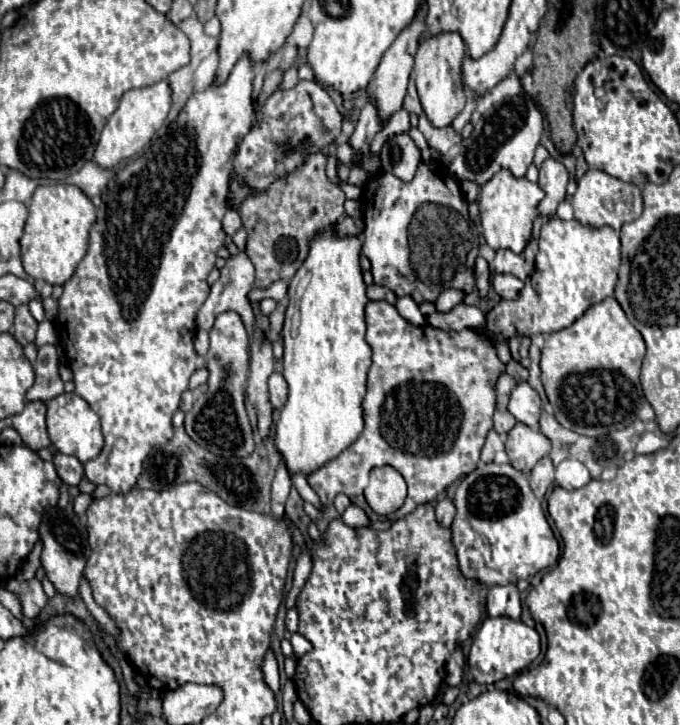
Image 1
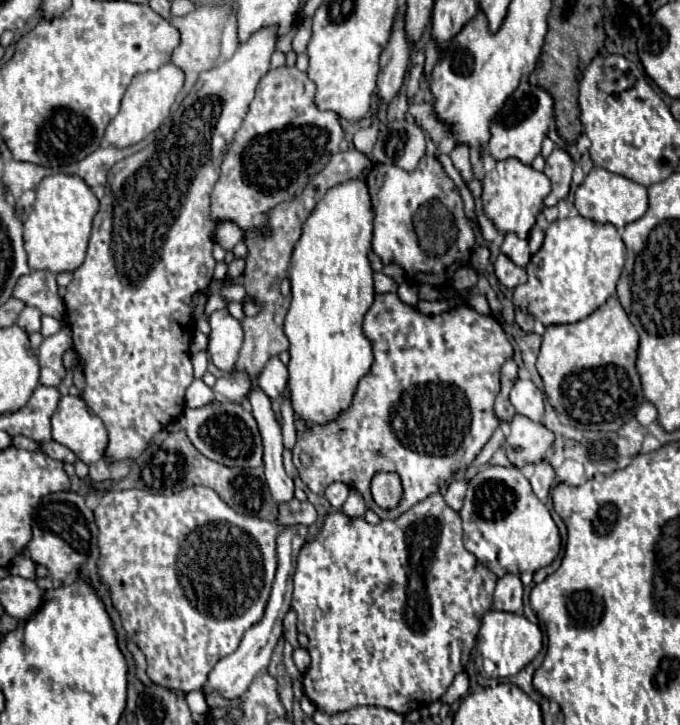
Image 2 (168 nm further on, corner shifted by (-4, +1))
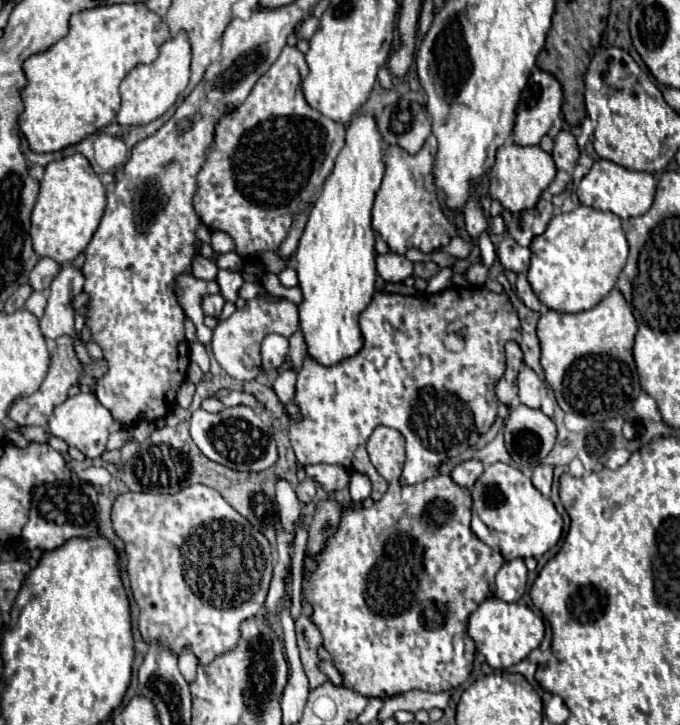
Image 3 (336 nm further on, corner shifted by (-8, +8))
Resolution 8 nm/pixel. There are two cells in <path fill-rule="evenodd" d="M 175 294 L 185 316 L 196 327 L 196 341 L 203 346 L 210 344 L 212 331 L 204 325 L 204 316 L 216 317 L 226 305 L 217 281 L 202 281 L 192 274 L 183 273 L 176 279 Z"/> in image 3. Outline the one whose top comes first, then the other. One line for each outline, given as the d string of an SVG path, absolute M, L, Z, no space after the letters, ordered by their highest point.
M183 273L176 279L175 294L185 316L189 317L196 327L196 341L203 346L210 344L212 331L203 323L204 313L201 309L201 298L208 294L220 294L217 281L202 281L196 279L192 274Z
M208 294L201 298L201 309L204 316L216 317L225 305L226 301L220 294Z

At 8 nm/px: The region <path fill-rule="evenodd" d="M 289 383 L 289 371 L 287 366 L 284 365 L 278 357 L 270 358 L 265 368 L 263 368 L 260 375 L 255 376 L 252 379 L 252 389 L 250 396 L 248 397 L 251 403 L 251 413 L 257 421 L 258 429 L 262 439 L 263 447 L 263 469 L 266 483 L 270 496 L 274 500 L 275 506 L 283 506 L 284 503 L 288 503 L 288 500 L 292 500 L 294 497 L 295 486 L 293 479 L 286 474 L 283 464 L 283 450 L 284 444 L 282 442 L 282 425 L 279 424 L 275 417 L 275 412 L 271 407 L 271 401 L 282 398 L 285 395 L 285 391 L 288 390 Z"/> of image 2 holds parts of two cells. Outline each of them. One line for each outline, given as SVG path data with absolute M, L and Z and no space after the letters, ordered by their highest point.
M278 357L270 358L258 375L258 387L262 388L271 401L284 397L288 383L289 371Z
M258 376L252 379L252 389L248 397L251 413L257 421L263 447L263 469L270 496L275 506L283 506L294 497L293 479L286 474L283 464L284 444L282 442L282 425L275 417L271 399L258 387Z

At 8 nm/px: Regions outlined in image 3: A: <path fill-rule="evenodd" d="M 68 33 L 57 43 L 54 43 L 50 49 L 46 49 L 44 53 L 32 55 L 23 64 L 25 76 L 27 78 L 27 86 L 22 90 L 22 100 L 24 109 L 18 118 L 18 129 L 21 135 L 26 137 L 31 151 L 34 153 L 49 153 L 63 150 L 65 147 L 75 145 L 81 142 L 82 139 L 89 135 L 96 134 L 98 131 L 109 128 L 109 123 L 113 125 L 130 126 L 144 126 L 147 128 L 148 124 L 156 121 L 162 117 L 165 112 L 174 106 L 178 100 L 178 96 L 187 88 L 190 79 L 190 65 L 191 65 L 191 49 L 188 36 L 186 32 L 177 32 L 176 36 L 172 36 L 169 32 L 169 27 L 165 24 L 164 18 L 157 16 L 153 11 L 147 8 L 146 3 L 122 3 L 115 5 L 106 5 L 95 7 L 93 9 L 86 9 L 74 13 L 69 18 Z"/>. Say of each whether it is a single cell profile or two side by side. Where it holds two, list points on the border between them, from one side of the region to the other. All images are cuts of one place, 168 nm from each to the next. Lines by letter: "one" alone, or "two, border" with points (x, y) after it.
A: two, border (172, 36), (158, 49), (151, 62), (137, 64), (120, 81), (115, 124)

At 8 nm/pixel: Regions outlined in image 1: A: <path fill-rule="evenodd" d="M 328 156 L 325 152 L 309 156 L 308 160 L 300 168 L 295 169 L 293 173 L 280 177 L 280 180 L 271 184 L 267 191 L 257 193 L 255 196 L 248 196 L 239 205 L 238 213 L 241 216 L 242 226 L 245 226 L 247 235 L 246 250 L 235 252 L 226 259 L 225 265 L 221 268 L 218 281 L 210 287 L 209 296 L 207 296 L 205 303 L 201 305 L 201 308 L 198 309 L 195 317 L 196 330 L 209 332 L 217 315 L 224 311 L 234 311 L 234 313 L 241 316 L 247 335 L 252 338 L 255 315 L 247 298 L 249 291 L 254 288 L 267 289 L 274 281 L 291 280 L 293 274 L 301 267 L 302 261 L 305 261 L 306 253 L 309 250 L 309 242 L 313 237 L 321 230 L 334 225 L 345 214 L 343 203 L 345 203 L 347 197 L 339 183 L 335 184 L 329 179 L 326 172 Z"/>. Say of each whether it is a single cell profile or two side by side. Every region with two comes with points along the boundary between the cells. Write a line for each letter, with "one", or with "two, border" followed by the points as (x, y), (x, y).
A: two, border (246, 250), (245, 252), (254, 269), (254, 287)

